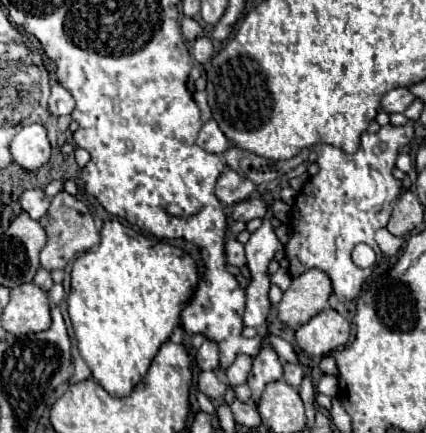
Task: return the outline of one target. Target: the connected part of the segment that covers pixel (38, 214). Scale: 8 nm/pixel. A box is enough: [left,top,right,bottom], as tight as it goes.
[19,189,49,221]

